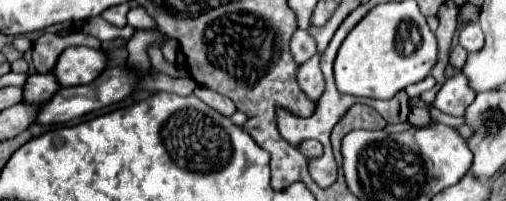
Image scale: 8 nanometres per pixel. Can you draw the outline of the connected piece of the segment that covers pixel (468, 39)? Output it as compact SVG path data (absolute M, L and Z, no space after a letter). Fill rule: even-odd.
M470 23L460 29L460 45L468 53L478 53L484 47L484 33L478 23Z

